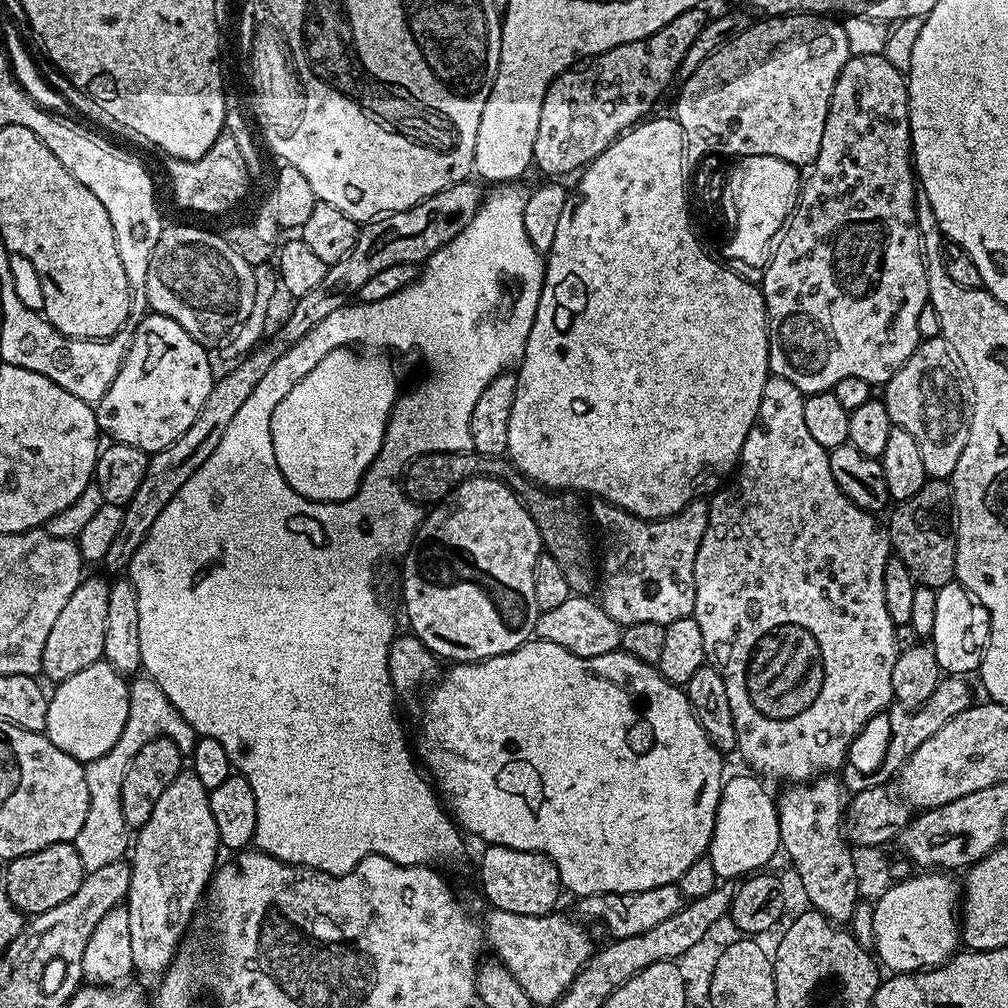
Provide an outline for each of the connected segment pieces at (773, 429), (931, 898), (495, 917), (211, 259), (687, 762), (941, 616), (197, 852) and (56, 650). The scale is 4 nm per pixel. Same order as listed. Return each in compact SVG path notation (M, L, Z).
M769 375L766 386L762 386L762 402L758 402L758 414L750 434L746 434L746 442L740 451L740 463L731 477L730 483L723 490L717 491L715 495L708 500L708 521L706 522L706 534L702 534L702 546L698 546L698 558L694 558L694 610L692 615L696 617L698 626L702 626L702 646L704 647L704 659L711 664L718 674L726 682L726 695L730 698L730 710L734 714L734 730L736 731L736 747L738 756L741 756L749 764L753 773L761 777L769 776L772 780L788 780L784 782L808 782L821 774L832 774L845 767L848 759L848 752L851 744L854 742L856 735L862 731L871 719L881 712L885 711L893 703L894 697L892 687L890 686L890 677L894 675L894 662L898 651L895 644L895 628L890 618L890 613L886 610L886 597L882 595L882 570L886 570L886 562L890 555L890 545L888 542L888 530L883 523L880 524L875 515L866 510L862 510L834 482L834 474L830 474L830 462L828 461L829 449L818 446L818 441L810 435L810 429L806 427L806 421L802 406L804 405L805 393L794 386L794 382L786 382L786 378L781 376Z
M924 870L908 880L893 883L882 897L875 899L872 909L876 943L874 952L889 973L922 972L926 968L937 968L955 956L961 947L962 920L958 915L958 905L962 892L957 881L955 884L948 876L951 875L940 870Z
M495 910L489 913L484 920L484 928L488 931L489 946L496 951L493 952L495 959L514 974L518 986L526 990L533 1005L555 1005L593 954L594 943L591 934L583 928L585 925L579 919L571 920L557 914L527 916Z
M188 224L165 227L162 238L158 238L158 246L154 246L148 275L148 306L155 315L178 322L178 326L182 326L182 330L189 332L195 340L220 342L246 322L253 309L254 294L253 267L227 245L223 235L215 236L204 228L191 228Z
M533 638L513 652L489 660L476 660L473 664L453 663L449 668L452 669L427 689L424 713L420 716L420 733L416 740L414 736L414 752L419 763L428 767L427 775L434 781L447 811L469 837L477 836L485 845L501 844L548 856L554 866L558 866L561 885L567 891L569 888L576 898L606 892L641 892L654 886L677 883L682 874L707 853L714 834L720 791L726 779L725 757L712 745L710 738L706 738L706 730L698 726L687 691L681 685L669 684L659 667L642 662L623 650L582 658L554 642Z
M953 582L936 589L934 630L930 637L930 646L938 658L941 673L953 676L975 673L980 667L984 651L988 649L989 634L988 611L963 584Z
M190 770L181 771L180 776L166 786L162 798L158 798L146 826L135 833L130 848L132 874L126 907L130 914L130 951L134 954L134 972L144 980L158 982L164 977L165 970L172 964L182 941L187 937L184 935L192 924L192 915L199 904L201 907L212 873L218 867L216 855L222 852L222 845L218 838L218 826L214 826L214 813L210 810L209 791Z
M88 574L81 580L78 590L70 594L70 599L66 601L62 614L58 614L58 619L54 621L54 627L46 637L46 647L42 650L40 670L45 681L59 682L74 678L78 670L86 670L86 666L94 666L104 660L106 613L110 611L111 589L109 581Z

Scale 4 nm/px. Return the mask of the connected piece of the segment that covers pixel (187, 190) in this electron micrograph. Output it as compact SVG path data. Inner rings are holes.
M227 131L220 133L220 136L197 160L179 160L173 156L163 161L164 168L168 171L168 180L172 183L172 196L180 208L189 208L190 211L205 212L208 216L216 216L219 212L228 212L232 204L240 200L248 192L250 177L247 172L245 159L234 137Z

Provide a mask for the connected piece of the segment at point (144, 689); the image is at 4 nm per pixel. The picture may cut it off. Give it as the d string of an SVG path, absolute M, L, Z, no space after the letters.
M147 674L137 675L132 680L128 693L130 714L118 742L114 742L114 746L110 746L102 758L94 758L84 764L90 802L86 822L82 822L82 830L78 830L74 843L78 858L82 858L85 873L102 870L102 866L110 866L110 862L125 859L129 851L130 829L122 816L122 778L126 778L126 770L130 762L134 762L138 750L142 750L146 742L154 742L154 738L165 736L182 745L183 751L190 754L198 739L196 731L186 722L186 718L182 718L174 702L162 694L162 686L158 686L158 682L154 682Z

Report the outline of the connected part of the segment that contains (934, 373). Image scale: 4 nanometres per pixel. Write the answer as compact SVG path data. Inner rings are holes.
M945 336L921 339L914 354L910 354L904 365L883 385L882 392L884 405L886 410L890 410L893 425L906 430L906 434L910 434L914 442L918 442L918 450L922 450L922 462L926 466L928 477L933 480L948 480L954 466L958 466L958 458L962 458L962 450L968 441L968 425L972 422L970 400L966 395L966 377L958 358L958 350L950 346Z

